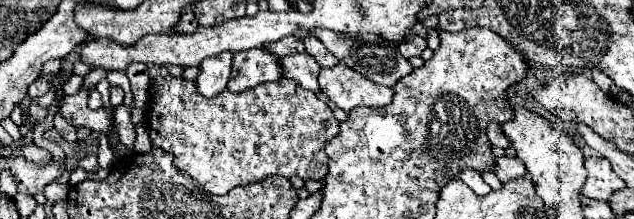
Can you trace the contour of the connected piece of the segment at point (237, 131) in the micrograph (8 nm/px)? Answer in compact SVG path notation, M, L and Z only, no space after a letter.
M149 66L149 76L151 86L143 122L149 130L153 146L171 152L175 156L173 166L191 178L199 176L199 184L203 178L205 190L209 194L223 196L235 186L259 182L267 176L299 176L303 180L323 180L327 176L327 156L323 150L325 144L339 132L339 122L331 108L317 98L315 92L303 90L301 86L295 86L295 82L281 78L277 82L245 90L243 94L231 94L229 90L223 90L217 94L217 98L203 98L195 92L195 84L191 80L175 78L161 66Z

